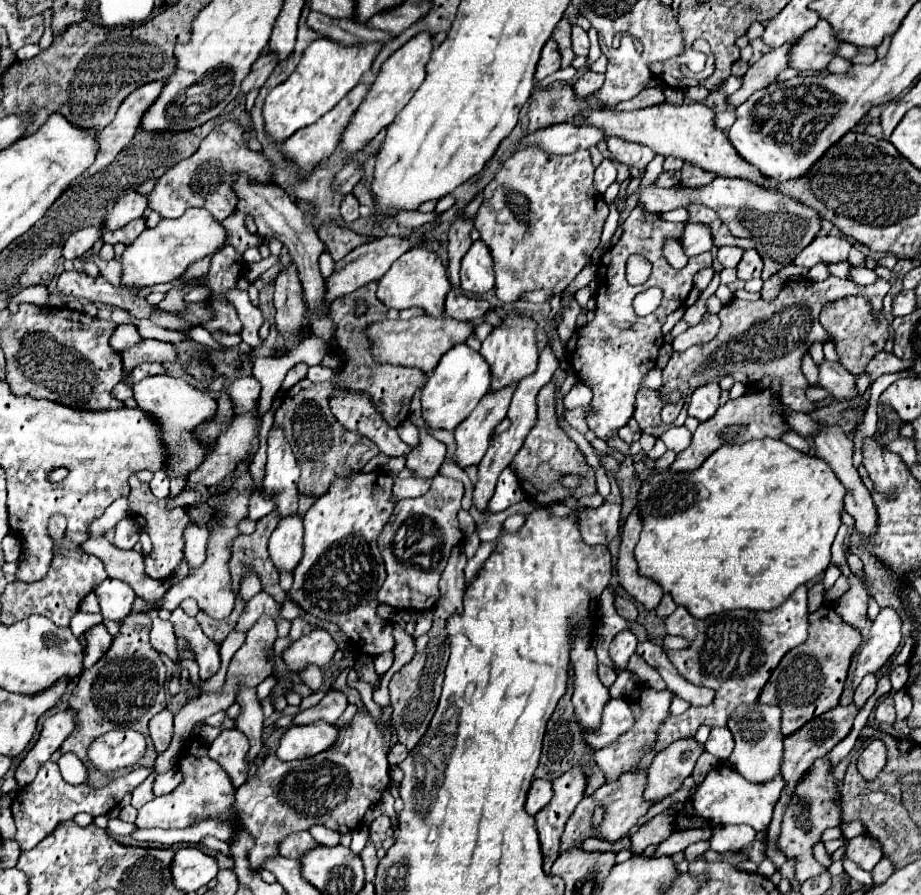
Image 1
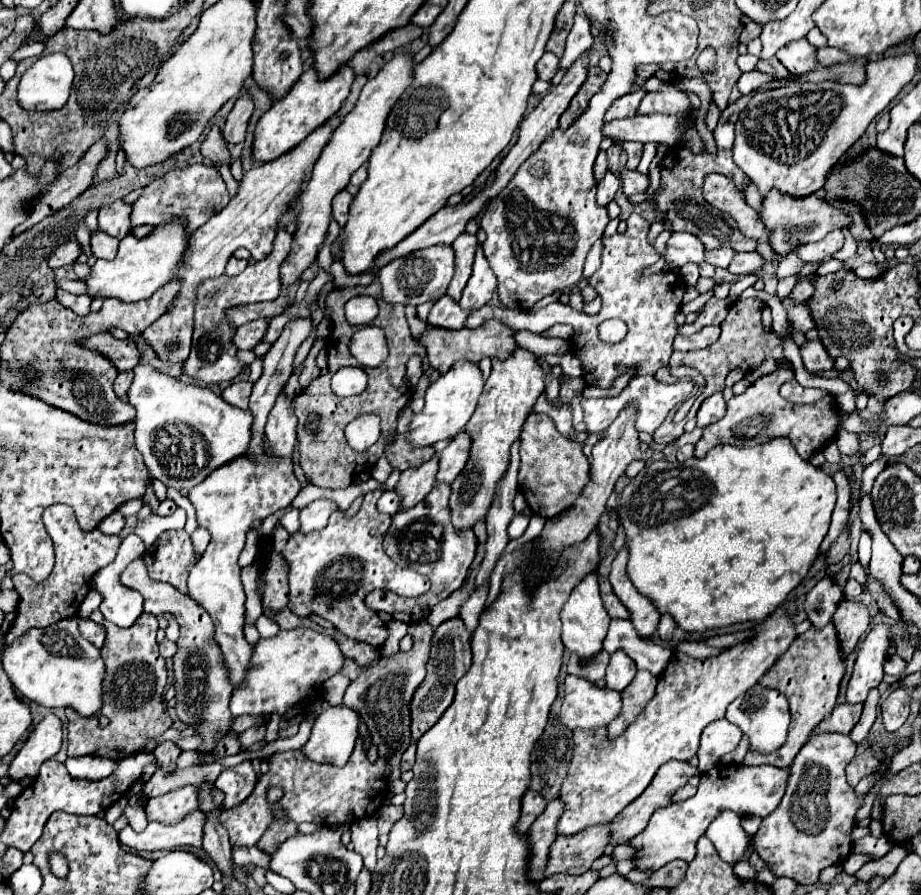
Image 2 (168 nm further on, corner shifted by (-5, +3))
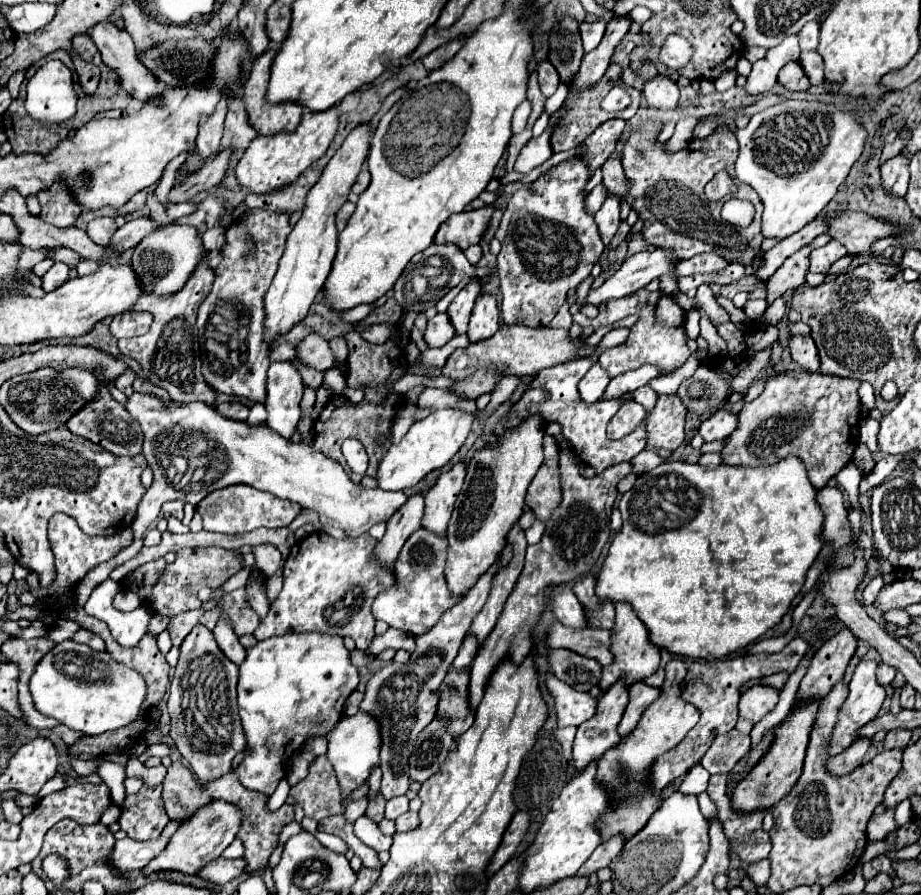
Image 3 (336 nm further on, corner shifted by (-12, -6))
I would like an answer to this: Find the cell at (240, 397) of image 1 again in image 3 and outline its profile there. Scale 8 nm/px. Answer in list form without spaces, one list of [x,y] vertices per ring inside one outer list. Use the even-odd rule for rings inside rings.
[[[226,402],[226,404],[216,404],[214,406],[218,414],[222,414],[224,418],[230,418],[230,420],[238,420],[238,422],[244,422],[250,408],[244,406],[244,404],[238,404],[238,402]]]

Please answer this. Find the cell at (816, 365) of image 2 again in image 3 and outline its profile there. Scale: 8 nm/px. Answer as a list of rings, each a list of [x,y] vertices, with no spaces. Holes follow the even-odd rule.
[[[792,336],[790,338],[790,356],[796,364],[800,364],[808,372],[818,372],[820,362],[818,362],[818,350],[812,340],[812,336]]]

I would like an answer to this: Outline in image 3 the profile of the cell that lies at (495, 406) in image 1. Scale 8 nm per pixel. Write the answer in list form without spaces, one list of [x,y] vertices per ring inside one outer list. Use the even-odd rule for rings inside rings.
[[[456,462],[452,466],[452,470],[442,474],[438,478],[436,486],[426,492],[426,498],[424,498],[426,506],[424,506],[424,518],[422,518],[420,528],[428,530],[436,536],[446,534],[446,526],[448,526],[450,514],[454,510],[454,502],[460,494],[464,476],[466,476],[466,464]]]

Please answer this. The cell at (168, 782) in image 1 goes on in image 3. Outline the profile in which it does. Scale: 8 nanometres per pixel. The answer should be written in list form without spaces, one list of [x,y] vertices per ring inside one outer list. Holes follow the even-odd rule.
[[[302,632],[302,634],[282,634],[268,640],[258,642],[256,646],[246,650],[246,658],[240,664],[238,676],[238,710],[240,710],[240,724],[246,736],[246,756],[234,770],[238,780],[244,788],[270,796],[278,782],[284,778],[284,768],[288,758],[302,748],[308,738],[322,736],[326,738],[328,732],[342,718],[344,704],[348,696],[356,690],[360,678],[358,668],[350,662],[350,652],[344,646],[344,640],[330,634],[318,632]]]

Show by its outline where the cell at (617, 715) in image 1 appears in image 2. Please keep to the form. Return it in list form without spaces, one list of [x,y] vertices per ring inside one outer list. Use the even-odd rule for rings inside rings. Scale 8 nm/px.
[[[567,675],[561,721],[569,729],[601,729],[619,717],[623,707],[621,693],[599,689],[587,679]]]

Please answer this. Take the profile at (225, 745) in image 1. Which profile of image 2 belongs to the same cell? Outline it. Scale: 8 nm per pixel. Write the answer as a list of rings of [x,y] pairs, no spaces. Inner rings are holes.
[[[243,761],[237,767],[223,769],[223,773],[217,777],[215,785],[225,793],[223,805],[239,805],[251,793],[251,785],[255,785],[257,775],[251,765],[251,761]]]

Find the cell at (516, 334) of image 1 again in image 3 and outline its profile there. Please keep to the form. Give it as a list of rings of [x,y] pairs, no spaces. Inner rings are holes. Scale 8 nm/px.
[[[528,418],[522,422],[522,428],[506,432],[498,438],[498,450],[482,448],[470,460],[466,480],[448,526],[448,558],[444,574],[448,590],[454,598],[464,596],[504,550],[510,528],[522,516],[528,484],[544,458],[544,428],[546,424],[542,424],[540,418]]]

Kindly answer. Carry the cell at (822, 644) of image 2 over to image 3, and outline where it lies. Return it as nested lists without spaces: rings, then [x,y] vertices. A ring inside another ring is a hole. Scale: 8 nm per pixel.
[[[810,702],[810,706],[796,706],[788,718],[776,728],[776,740],[774,746],[768,750],[768,754],[748,772],[748,776],[736,784],[730,802],[736,812],[750,814],[756,810],[768,810],[776,802],[780,802],[796,784],[802,772],[802,762],[806,756],[806,742],[810,736],[810,724],[814,724],[814,714],[818,710],[818,702]]]

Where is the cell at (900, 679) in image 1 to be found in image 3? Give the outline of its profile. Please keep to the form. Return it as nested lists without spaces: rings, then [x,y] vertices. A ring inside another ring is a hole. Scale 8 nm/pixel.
[[[878,664],[878,668],[876,668],[876,680],[880,684],[890,684],[894,680],[894,674],[896,674],[896,670],[888,664]]]

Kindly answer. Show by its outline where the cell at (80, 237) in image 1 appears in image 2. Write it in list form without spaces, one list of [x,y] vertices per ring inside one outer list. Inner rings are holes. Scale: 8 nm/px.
[[[67,241],[63,245],[59,245],[53,255],[49,257],[49,265],[53,269],[59,269],[59,267],[65,267],[65,265],[71,265],[75,263],[75,259],[81,255],[81,245],[79,241]]]

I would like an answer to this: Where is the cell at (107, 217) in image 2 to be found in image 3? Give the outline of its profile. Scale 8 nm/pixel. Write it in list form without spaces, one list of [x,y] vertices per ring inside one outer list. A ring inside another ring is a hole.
[[[94,218],[86,226],[86,232],[88,232],[90,240],[94,240],[100,246],[106,246],[110,242],[114,230],[116,230],[116,226],[114,226],[112,218]]]

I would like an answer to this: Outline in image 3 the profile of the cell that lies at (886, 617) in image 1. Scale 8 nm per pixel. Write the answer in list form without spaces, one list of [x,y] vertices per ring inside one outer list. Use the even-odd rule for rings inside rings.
[[[862,660],[856,670],[854,670],[854,676],[852,676],[852,682],[850,682],[850,694],[848,698],[844,700],[840,712],[838,712],[838,720],[834,724],[834,730],[830,734],[830,742],[828,742],[828,756],[836,756],[836,754],[842,754],[846,748],[850,748],[858,738],[862,738],[860,734],[860,728],[866,726],[870,720],[874,720],[882,708],[882,702],[884,702],[884,688],[876,682],[874,678],[874,670],[876,670],[876,662],[874,660]]]

